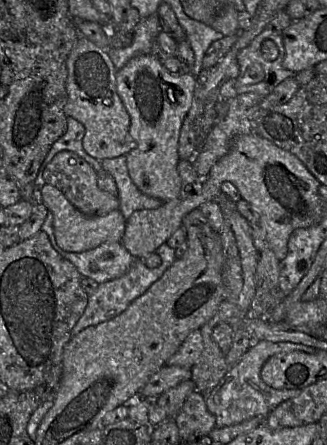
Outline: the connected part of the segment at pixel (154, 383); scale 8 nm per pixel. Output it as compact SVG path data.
M165 365L142 387L139 396L144 399L155 400L168 389L190 379L191 368Z

